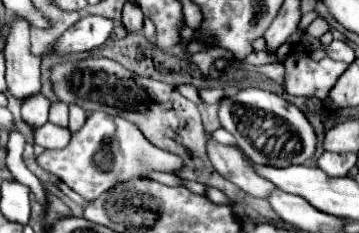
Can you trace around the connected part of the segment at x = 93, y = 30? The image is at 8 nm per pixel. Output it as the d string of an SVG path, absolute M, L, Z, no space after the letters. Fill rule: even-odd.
M86 16L78 20L70 30L66 30L54 46L56 54L84 52L102 46L114 28L114 22L104 16Z

